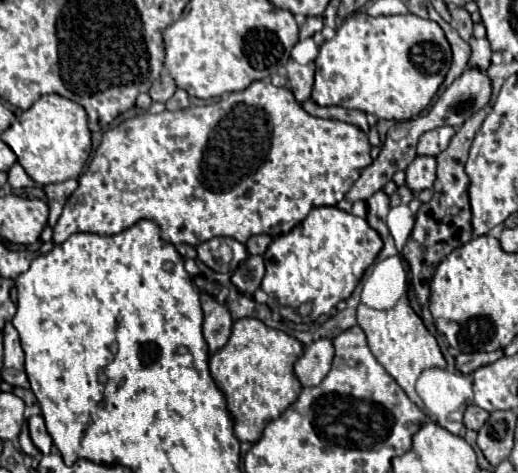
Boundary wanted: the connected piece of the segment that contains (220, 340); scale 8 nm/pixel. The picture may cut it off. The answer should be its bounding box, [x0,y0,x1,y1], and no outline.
[201,293,233,355]

